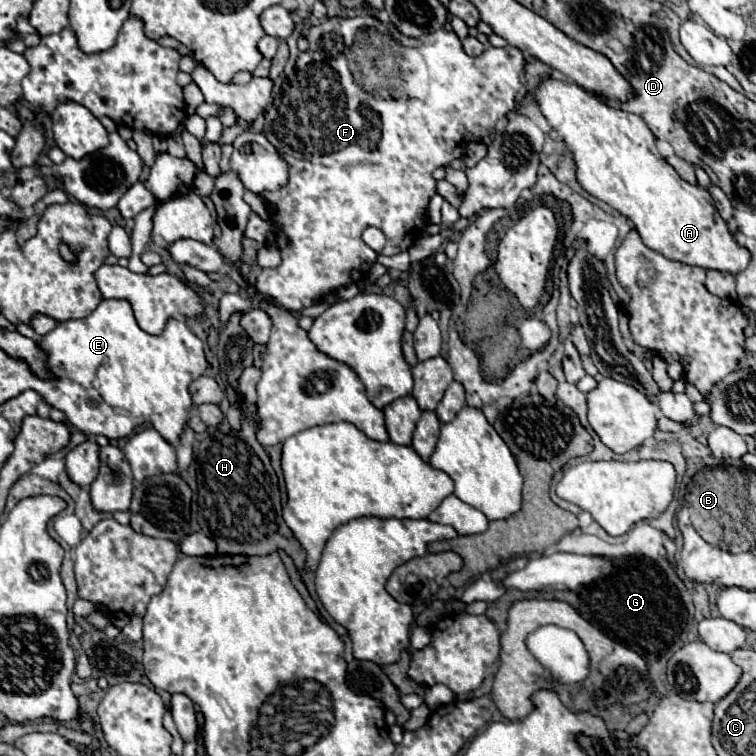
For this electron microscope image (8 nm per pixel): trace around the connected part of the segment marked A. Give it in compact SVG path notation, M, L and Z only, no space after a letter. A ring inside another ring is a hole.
M543 79L537 103L549 125L565 139L577 163L577 179L593 197L615 207L635 223L643 243L671 261L717 269L731 275L749 263L749 251L739 247L717 215L709 191L683 181L659 155L647 123L627 111L607 107L579 85Z

